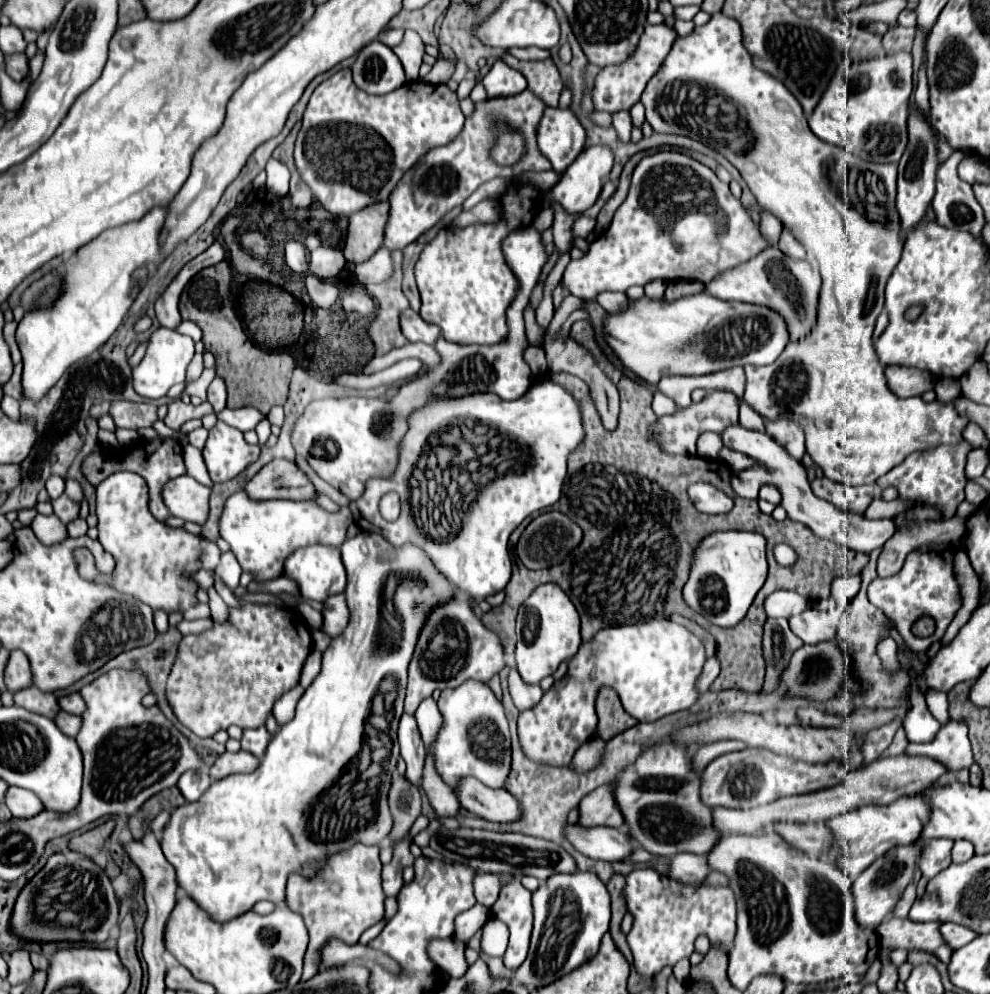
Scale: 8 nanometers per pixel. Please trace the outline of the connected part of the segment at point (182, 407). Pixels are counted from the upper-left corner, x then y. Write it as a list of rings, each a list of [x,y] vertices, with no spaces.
[[[174,399],[174,401],[168,405],[168,415],[166,415],[164,423],[166,423],[170,429],[178,431],[188,419],[192,419],[192,417],[202,417],[202,415],[198,415],[196,411],[198,411],[198,407],[194,407],[192,403],[186,405],[182,399]]]

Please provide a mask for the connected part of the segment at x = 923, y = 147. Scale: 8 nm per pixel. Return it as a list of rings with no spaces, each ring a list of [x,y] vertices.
[[[914,107],[908,119],[908,133],[910,141],[906,147],[906,153],[900,159],[900,169],[898,169],[898,197],[896,197],[896,209],[900,215],[900,227],[902,233],[912,229],[914,225],[920,223],[924,217],[926,209],[932,203],[934,191],[936,191],[936,171],[938,171],[938,161],[936,161],[936,139],[934,131],[928,121],[920,115],[920,111]]]

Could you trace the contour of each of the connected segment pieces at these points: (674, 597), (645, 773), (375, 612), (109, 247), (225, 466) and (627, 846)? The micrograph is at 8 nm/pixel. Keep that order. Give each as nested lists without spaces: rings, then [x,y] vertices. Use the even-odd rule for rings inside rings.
[[[576,321],[570,329],[570,337],[582,347],[594,347],[598,359],[602,361],[604,373],[612,379],[620,393],[620,423],[614,431],[602,427],[600,415],[588,395],[588,387],[574,375],[546,371],[542,379],[564,385],[580,405],[584,441],[568,457],[568,491],[562,493],[552,509],[570,517],[576,525],[582,527],[584,535],[574,553],[566,557],[564,569],[514,569],[510,583],[504,587],[506,599],[500,607],[492,607],[482,615],[482,623],[500,637],[504,647],[506,663],[514,661],[514,617],[518,605],[540,585],[554,581],[570,597],[582,619],[582,639],[594,637],[604,627],[626,625],[626,623],[646,623],[650,619],[670,617],[674,613],[696,621],[716,639],[716,655],[720,659],[720,675],[710,685],[712,691],[718,689],[742,689],[742,691],[760,691],[764,683],[764,661],[762,661],[762,625],[764,625],[764,599],[780,589],[790,589],[800,593],[810,601],[826,599],[830,595],[830,583],[834,577],[842,575],[838,563],[838,551],[834,543],[818,539],[810,527],[804,523],[784,519],[774,521],[770,515],[764,515],[758,509],[756,499],[742,499],[730,489],[732,471],[722,461],[704,461],[700,457],[670,457],[662,453],[658,445],[650,445],[646,439],[648,425],[656,421],[656,415],[650,409],[652,391],[646,385],[640,385],[624,377],[598,349],[592,327],[586,321]],[[692,483],[712,483],[724,493],[734,497],[734,509],[726,515],[704,515],[694,509],[688,499],[688,485]],[[726,529],[746,529],[758,531],[768,539],[768,579],[760,589],[756,601],[750,605],[746,617],[736,625],[736,629],[724,629],[710,625],[704,617],[698,617],[682,601],[682,587],[690,571],[690,553],[694,545],[710,531]],[[788,543],[796,551],[796,563],[792,567],[782,567],[774,559],[774,545]]]
[[[672,743],[648,747],[640,753],[636,763],[628,765],[614,783],[616,803],[624,813],[624,819],[628,823],[628,833],[634,837],[648,853],[654,853],[658,857],[672,857],[678,853],[696,853],[706,855],[716,841],[720,839],[720,833],[712,827],[710,807],[706,807],[700,799],[700,775],[692,773],[690,769],[690,751],[684,747],[676,747]]]
[[[362,531],[356,537],[346,539],[340,551],[348,573],[344,595],[350,609],[350,621],[348,627],[334,637],[322,653],[322,669],[316,681],[312,681],[300,697],[294,719],[278,729],[254,773],[238,773],[214,781],[198,801],[176,807],[164,827],[160,845],[168,863],[176,871],[178,885],[216,921],[234,919],[236,913],[250,911],[254,903],[262,899],[284,905],[288,873],[300,871],[304,875],[314,875],[328,853],[348,849],[356,841],[364,845],[378,845],[388,837],[392,825],[386,801],[386,793],[390,789],[388,767],[382,769],[374,783],[370,779],[362,779],[362,775],[344,777],[344,767],[362,751],[366,717],[370,715],[372,701],[388,675],[398,693],[390,721],[390,733],[396,733],[398,717],[402,715],[408,665],[418,643],[418,633],[428,615],[436,607],[452,601],[458,589],[434,567],[430,557],[412,543],[394,547],[382,535]],[[316,801],[318,825],[312,821],[310,829],[310,811]]]
[[[166,207],[152,209],[138,223],[106,229],[88,245],[80,247],[68,261],[64,261],[66,289],[60,299],[34,313],[26,313],[16,329],[16,343],[22,353],[24,395],[40,399],[62,377],[62,373],[78,359],[88,357],[94,349],[104,345],[122,323],[122,317],[132,307],[140,287],[130,291],[132,273],[140,265],[148,265],[150,277],[164,261],[160,253],[158,235],[164,225]]]
[[[218,421],[208,435],[208,441],[202,449],[204,463],[208,467],[210,479],[214,483],[224,483],[242,473],[260,457],[258,445],[248,445],[244,435]]]
[[[566,823],[564,835],[578,853],[590,859],[624,861],[634,849],[634,843],[626,835],[626,831],[616,827],[604,827],[604,825],[582,827],[580,823],[576,825]]]

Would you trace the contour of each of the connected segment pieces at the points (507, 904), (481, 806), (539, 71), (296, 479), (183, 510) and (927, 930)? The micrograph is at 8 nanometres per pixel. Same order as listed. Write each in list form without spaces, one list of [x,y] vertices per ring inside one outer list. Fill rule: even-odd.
[[[510,877],[492,907],[494,917],[506,923],[510,931],[510,943],[504,953],[504,963],[510,969],[520,967],[528,953],[533,927],[531,899],[532,893],[516,877]]]
[[[462,777],[454,787],[462,809],[498,823],[516,821],[520,817],[518,801],[506,789],[490,789],[474,777]]]
[[[505,53],[502,60],[506,65],[518,69],[526,77],[528,89],[536,97],[540,97],[550,107],[558,107],[558,97],[562,93],[562,79],[552,59],[532,63],[532,61],[520,61],[510,53]]]
[[[274,459],[264,465],[244,487],[254,499],[292,499],[306,501],[314,497],[314,485],[294,461]]]
[[[182,475],[174,481],[168,481],[164,489],[164,503],[174,517],[184,521],[194,521],[204,525],[208,517],[208,499],[210,487],[198,483],[196,479]]]
[[[888,917],[882,927],[878,927],[880,943],[890,949],[926,949],[938,955],[944,963],[950,961],[954,949],[942,939],[940,923],[914,923],[910,919],[896,919]]]

